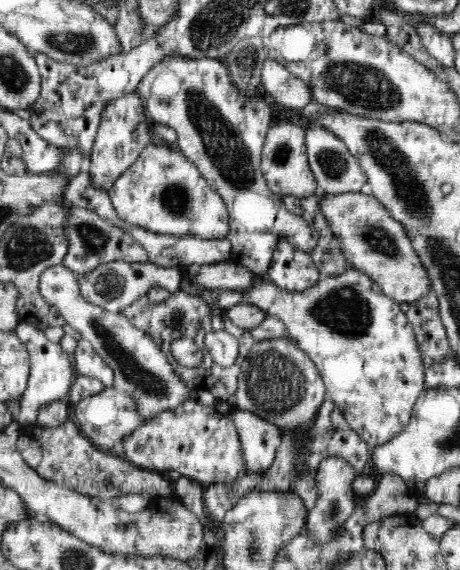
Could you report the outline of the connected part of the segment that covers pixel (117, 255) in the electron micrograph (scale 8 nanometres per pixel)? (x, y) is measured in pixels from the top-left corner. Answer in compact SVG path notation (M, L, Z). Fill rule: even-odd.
M65 196L56 205L63 206L67 210L68 217L65 230L69 237L69 250L64 258L63 266L72 270L76 275L84 276L105 263L121 261L145 264L149 262L145 248L140 246L140 243L134 240L128 232L117 228L109 220L96 215L94 211L72 207L66 202Z

